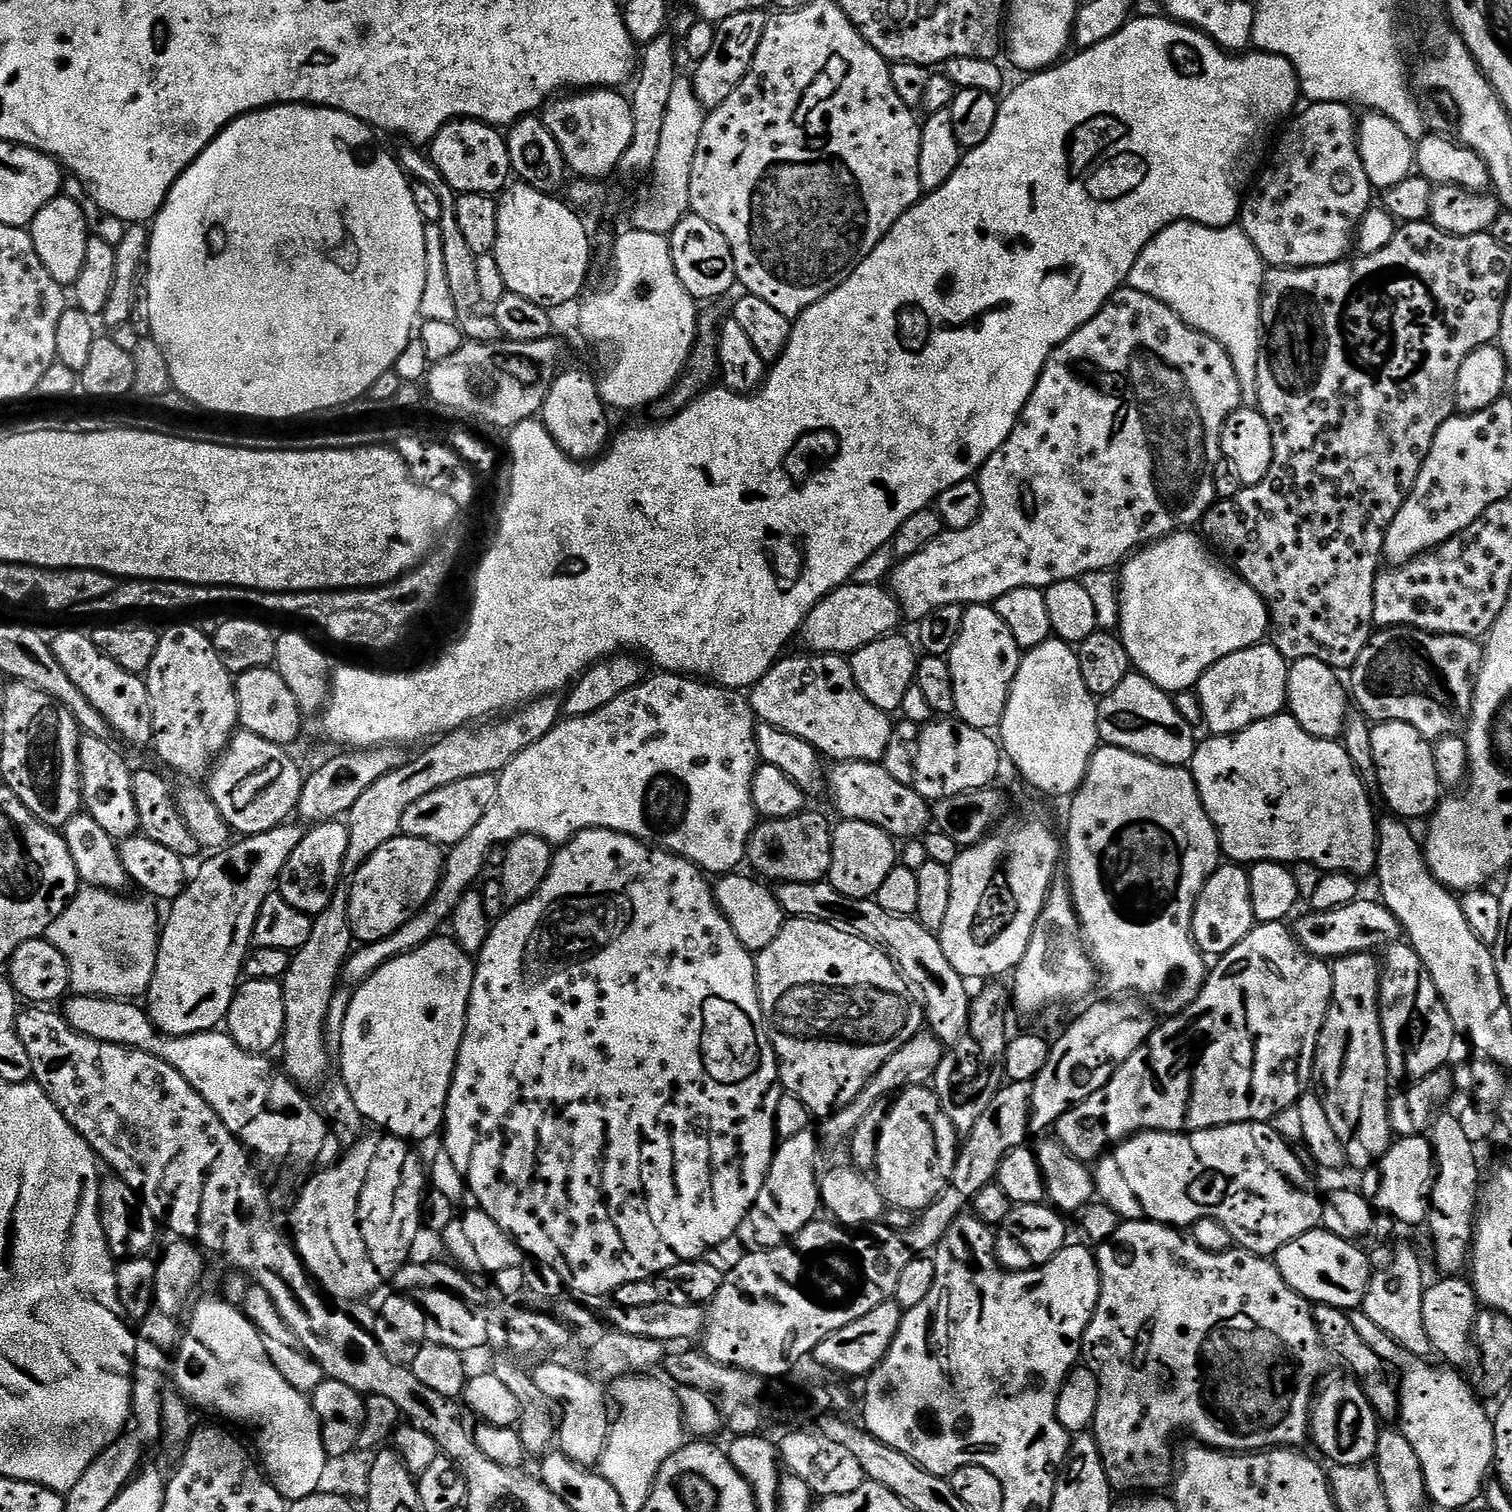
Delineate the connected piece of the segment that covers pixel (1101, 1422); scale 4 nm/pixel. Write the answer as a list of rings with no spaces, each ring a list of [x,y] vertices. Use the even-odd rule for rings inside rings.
[[[1124,1220],[1118,1226],[1118,1230],[1114,1230],[1114,1234],[1104,1244],[1099,1245],[1095,1249],[1094,1259],[1098,1270],[1100,1271],[1100,1297],[1096,1303],[1096,1309],[1092,1315],[1092,1320],[1088,1323],[1088,1329],[1084,1332],[1084,1342],[1082,1345],[1082,1364],[1083,1367],[1089,1368],[1094,1374],[1094,1378],[1098,1378],[1098,1386],[1100,1387],[1100,1401],[1098,1402],[1098,1410],[1096,1416],[1092,1419],[1091,1431],[1096,1437],[1096,1445],[1100,1451],[1102,1458],[1102,1466],[1106,1470],[1106,1478],[1110,1482],[1113,1493],[1116,1494],[1140,1494],[1155,1493],[1157,1490],[1164,1490],[1164,1487],[1171,1485],[1174,1480],[1174,1456],[1172,1460],[1172,1435],[1175,1432],[1193,1432],[1197,1436],[1199,1443],[1205,1448],[1214,1448],[1222,1452],[1230,1452],[1233,1454],[1251,1454],[1253,1452],[1262,1452],[1270,1448],[1296,1448],[1300,1446],[1303,1440],[1307,1441],[1310,1436],[1310,1413],[1312,1410],[1312,1401],[1314,1393],[1318,1388],[1318,1381],[1325,1375],[1324,1367],[1328,1364],[1329,1349],[1324,1347],[1324,1340],[1318,1334],[1318,1326],[1312,1317],[1312,1308],[1306,1297],[1296,1293],[1290,1285],[1282,1278],[1282,1274],[1276,1268],[1275,1263],[1269,1257],[1259,1256],[1253,1252],[1247,1252],[1245,1248],[1233,1246],[1226,1252],[1211,1252],[1210,1250],[1202,1250],[1202,1246],[1198,1246],[1198,1242],[1194,1242],[1191,1235],[1185,1234],[1181,1229],[1173,1228],[1170,1224],[1156,1224],[1152,1220]]]

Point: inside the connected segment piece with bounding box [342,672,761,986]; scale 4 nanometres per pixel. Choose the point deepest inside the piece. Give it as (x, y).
(671, 761)

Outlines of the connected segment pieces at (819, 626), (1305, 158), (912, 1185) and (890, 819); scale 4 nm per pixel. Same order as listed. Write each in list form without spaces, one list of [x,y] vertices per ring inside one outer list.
[[[849,582],[843,584],[841,588],[836,588],[810,610],[810,614],[805,618],[804,625],[799,630],[799,639],[804,639],[805,649],[816,654],[835,654],[847,657],[853,652],[857,652],[862,646],[866,646],[875,640],[881,640],[884,636],[891,636],[897,631],[896,628],[902,621],[900,603],[892,595],[887,587],[879,588],[876,584],[856,584]]]
[[[1312,102],[1307,107],[1285,130],[1268,169],[1266,164],[1259,173],[1260,181],[1259,176],[1255,181],[1256,189],[1254,184],[1240,209],[1239,227],[1254,242],[1265,265],[1273,268],[1317,268],[1345,259],[1353,251],[1360,220],[1374,204],[1374,189],[1370,178],[1366,178],[1366,166],[1362,166],[1360,157],[1357,113],[1352,113],[1355,111],[1349,105],[1338,102]]]
[[[931,1087],[903,1089],[892,1102],[880,1127],[874,1176],[891,1207],[919,1214],[948,1185],[956,1165],[958,1137]]]
[[[849,760],[833,763],[826,772],[826,792],[832,795],[837,817],[870,822],[893,838],[920,838],[932,824],[932,809],[910,784],[890,778],[883,763],[870,760]]]

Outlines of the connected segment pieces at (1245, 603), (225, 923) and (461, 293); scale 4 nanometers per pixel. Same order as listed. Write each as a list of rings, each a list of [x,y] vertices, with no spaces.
[[[1177,530],[1161,540],[1145,544],[1124,561],[1118,572],[1120,641],[1132,659],[1132,668],[1169,694],[1195,689],[1202,674],[1210,670],[1214,662],[1238,650],[1254,647],[1270,632],[1268,607],[1259,594],[1235,570],[1230,570],[1227,563],[1217,559],[1213,549],[1194,533],[1192,530]]]
[[[285,822],[279,824],[276,828],[266,830],[262,834],[254,834],[253,836],[246,836],[237,839],[235,842],[229,843],[227,846],[219,849],[194,875],[189,879],[188,883],[184,885],[184,892],[177,900],[171,901],[168,912],[168,921],[166,919],[162,924],[162,931],[159,933],[159,944],[157,946],[157,960],[154,966],[153,980],[149,984],[146,993],[146,1011],[148,1016],[154,1022],[154,1026],[159,1032],[164,1032],[167,1036],[189,1036],[190,1034],[198,1034],[199,1032],[211,1032],[219,1029],[221,1025],[228,1019],[228,1011],[236,997],[236,990],[242,980],[242,969],[244,967],[245,959],[250,951],[252,944],[252,931],[256,925],[256,919],[260,913],[262,902],[267,896],[273,895],[274,885],[280,879],[280,871],[286,866],[286,862],[290,858],[290,854],[294,850],[298,850],[298,842],[302,842],[304,833],[306,831],[305,825],[300,822]]]
[[[404,147],[408,148],[398,152],[401,168],[415,183],[431,186],[434,194],[438,194],[438,202],[442,202],[442,218],[439,222],[442,230],[442,263],[446,265],[446,279],[450,285],[450,294],[454,297],[455,324],[464,331],[469,341],[499,340],[501,334],[498,330],[498,322],[492,316],[493,305],[486,303],[482,298],[482,286],[478,282],[478,256],[474,254],[474,250],[470,250],[470,245],[466,243],[462,229],[458,226],[458,214],[456,213],[458,193],[445,182],[442,174],[432,165],[431,159],[425,153],[424,156],[420,153],[423,151],[419,147]]]

